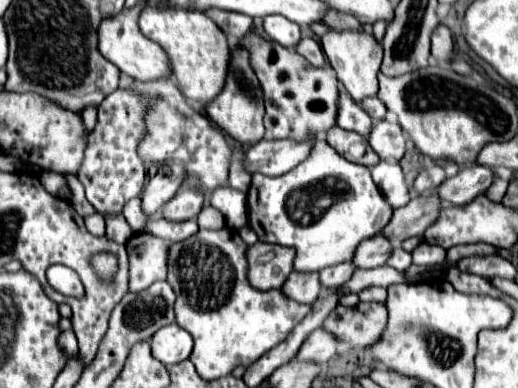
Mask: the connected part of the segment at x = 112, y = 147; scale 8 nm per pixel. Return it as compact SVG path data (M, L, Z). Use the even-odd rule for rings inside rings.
M123 87L113 91L97 107L97 125L87 137L87 151L77 171L77 179L83 183L89 203L99 213L121 213L123 205L143 191L147 169L137 155L137 145L145 135L145 109L147 101Z

